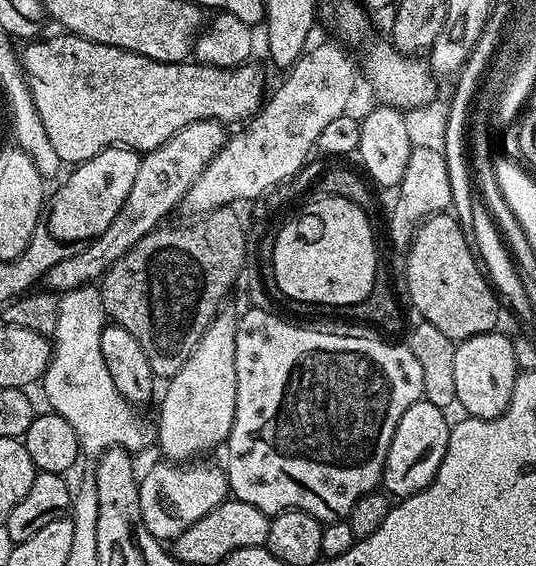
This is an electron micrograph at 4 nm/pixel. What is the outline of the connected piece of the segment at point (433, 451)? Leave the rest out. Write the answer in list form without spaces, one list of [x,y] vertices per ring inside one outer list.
[[[422,399],[405,414],[401,414],[401,422],[397,422],[397,430],[393,434],[393,442],[389,442],[389,450],[385,454],[385,466],[383,467],[382,487],[386,489],[392,497],[402,498],[412,496],[429,482],[441,470],[441,462],[445,458],[445,450],[449,446],[449,434],[452,425],[447,424],[448,413],[442,408],[433,406],[433,402]]]

